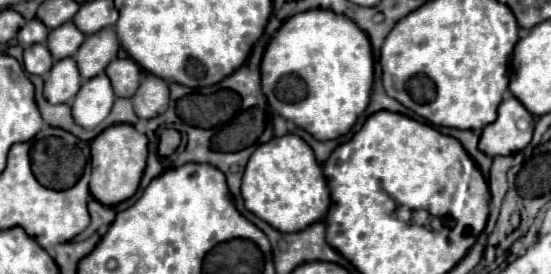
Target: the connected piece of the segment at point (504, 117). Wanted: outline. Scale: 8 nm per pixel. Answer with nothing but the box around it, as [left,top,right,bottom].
[479,97,535,155]

